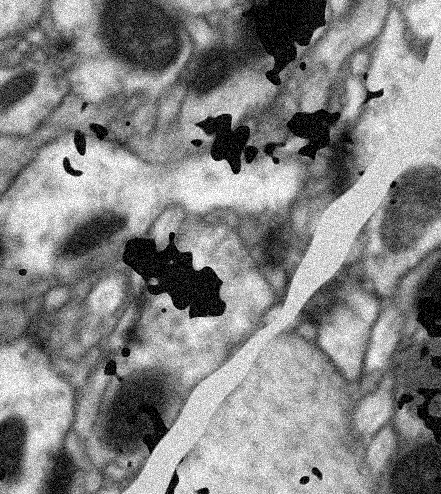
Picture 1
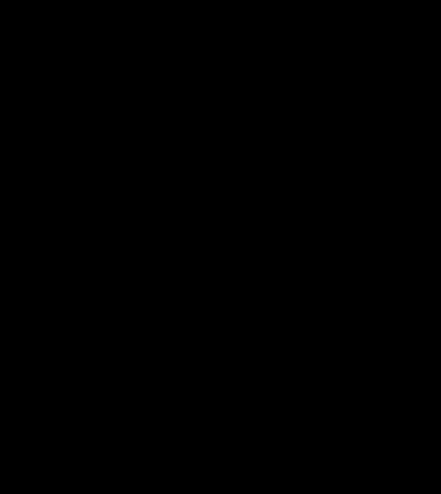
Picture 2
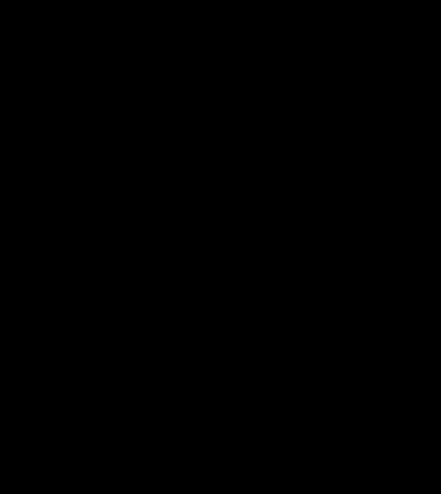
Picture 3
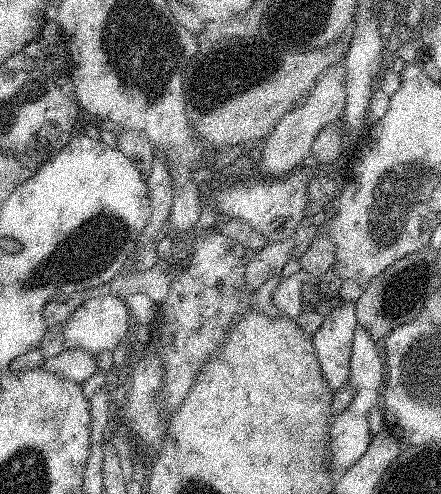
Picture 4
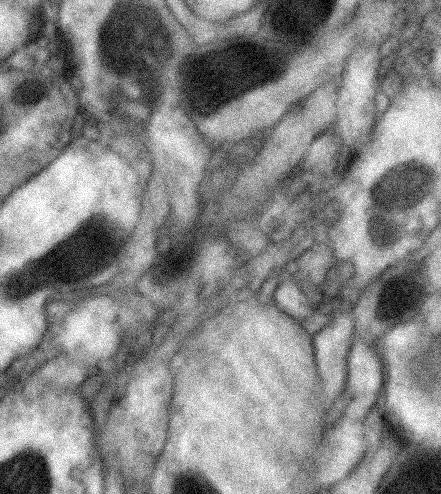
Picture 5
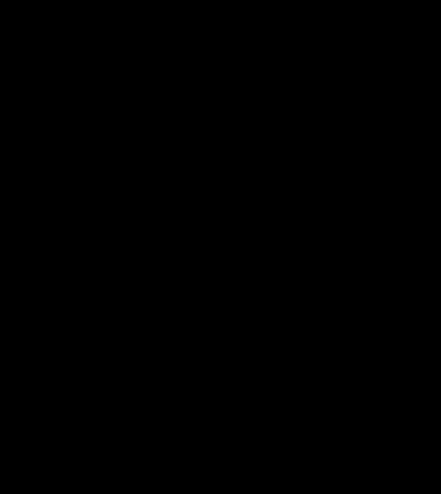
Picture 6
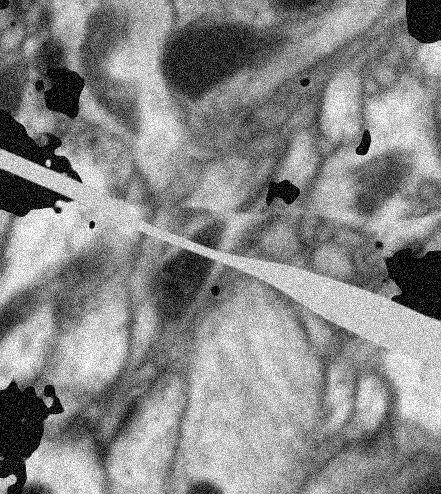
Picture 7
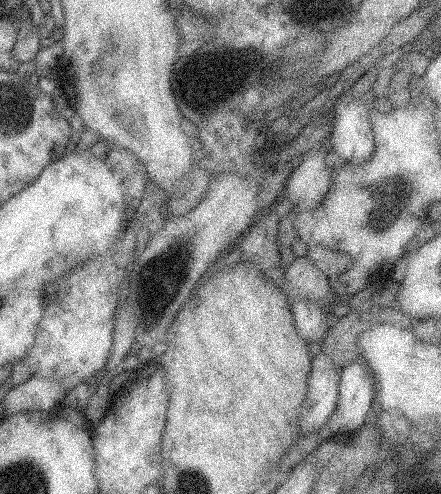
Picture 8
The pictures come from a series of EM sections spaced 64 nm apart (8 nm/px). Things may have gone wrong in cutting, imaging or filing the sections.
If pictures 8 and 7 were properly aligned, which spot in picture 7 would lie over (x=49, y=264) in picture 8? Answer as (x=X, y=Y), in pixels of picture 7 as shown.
(x=63, y=274)

